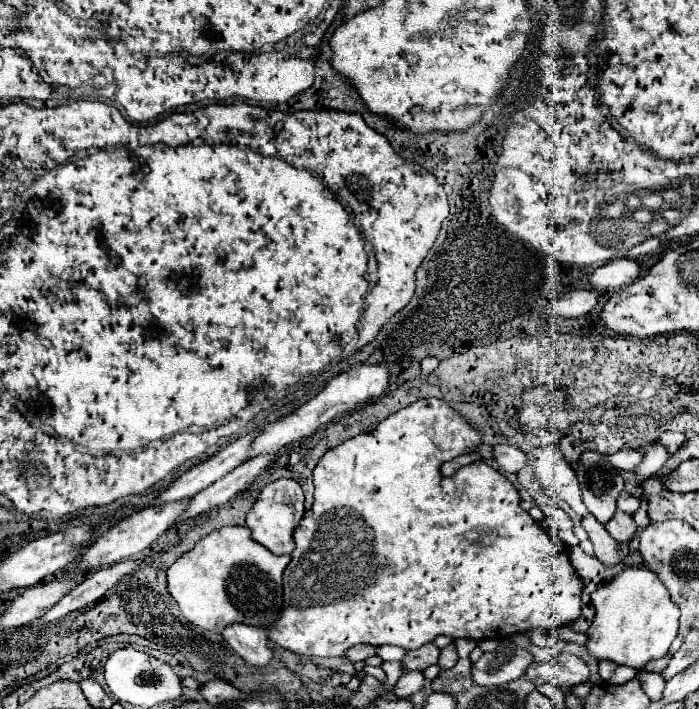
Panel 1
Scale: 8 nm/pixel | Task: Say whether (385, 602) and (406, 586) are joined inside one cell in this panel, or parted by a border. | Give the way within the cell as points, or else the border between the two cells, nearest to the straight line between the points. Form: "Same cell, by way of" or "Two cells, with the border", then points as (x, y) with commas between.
Same cell, by way of (385, 600)

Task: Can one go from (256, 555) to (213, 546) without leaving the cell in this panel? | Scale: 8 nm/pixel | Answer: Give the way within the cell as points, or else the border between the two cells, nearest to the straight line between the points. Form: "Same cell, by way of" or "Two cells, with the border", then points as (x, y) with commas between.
Same cell, by way of (234, 554)

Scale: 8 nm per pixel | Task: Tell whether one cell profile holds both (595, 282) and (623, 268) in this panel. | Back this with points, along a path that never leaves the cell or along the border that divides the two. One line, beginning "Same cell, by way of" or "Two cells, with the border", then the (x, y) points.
Same cell, by way of (609, 272)

